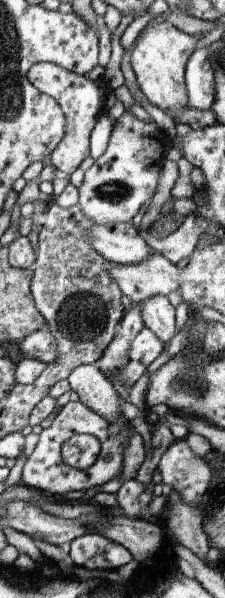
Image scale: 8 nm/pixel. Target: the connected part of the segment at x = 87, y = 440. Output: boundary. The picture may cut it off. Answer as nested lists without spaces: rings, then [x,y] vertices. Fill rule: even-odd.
[[[75,434],[62,447],[63,460],[78,471],[94,465],[101,451],[101,443],[90,434]]]

